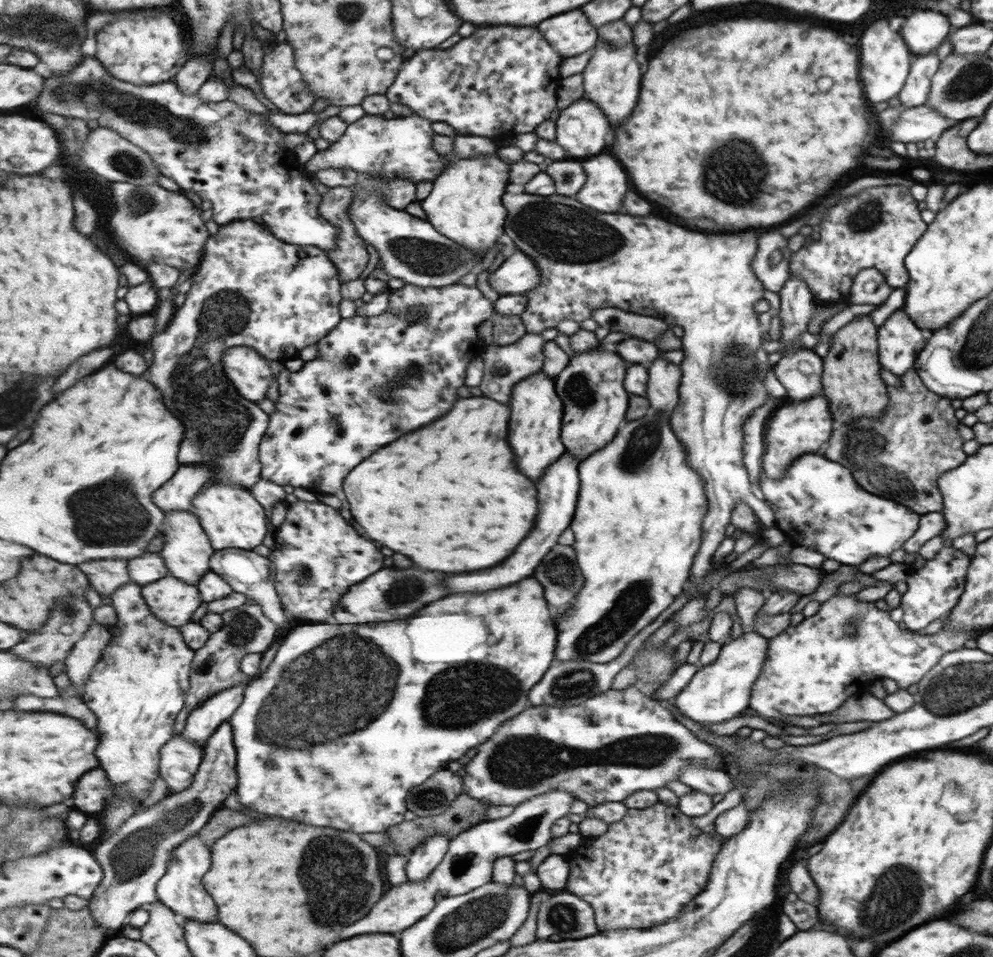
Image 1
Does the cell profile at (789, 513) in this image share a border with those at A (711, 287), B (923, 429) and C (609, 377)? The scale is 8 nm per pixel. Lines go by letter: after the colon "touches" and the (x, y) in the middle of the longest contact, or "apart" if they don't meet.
A: touches (770, 511)
B: touches (865, 489)
C: apart

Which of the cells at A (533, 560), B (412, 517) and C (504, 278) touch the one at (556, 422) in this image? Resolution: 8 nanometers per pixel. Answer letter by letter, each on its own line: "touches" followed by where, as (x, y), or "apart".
A: touches (550, 466)
B: touches (513, 449)
C: apart

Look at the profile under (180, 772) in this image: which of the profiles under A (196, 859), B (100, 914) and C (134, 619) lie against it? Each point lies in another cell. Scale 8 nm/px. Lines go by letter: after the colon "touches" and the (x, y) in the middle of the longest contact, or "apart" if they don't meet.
A: apart
B: touches (194, 777)
C: touches (161, 753)

